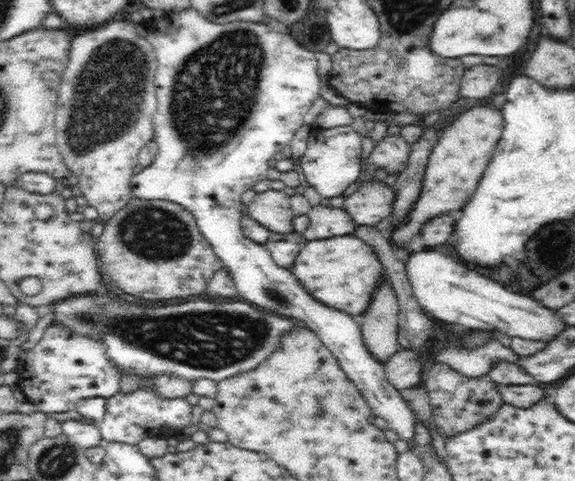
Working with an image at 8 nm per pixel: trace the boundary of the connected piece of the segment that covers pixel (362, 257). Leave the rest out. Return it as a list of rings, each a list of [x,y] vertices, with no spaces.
[[[354,234],[305,242],[291,267],[295,278],[311,296],[333,309],[356,317],[371,303],[371,295],[385,274],[373,247]]]

